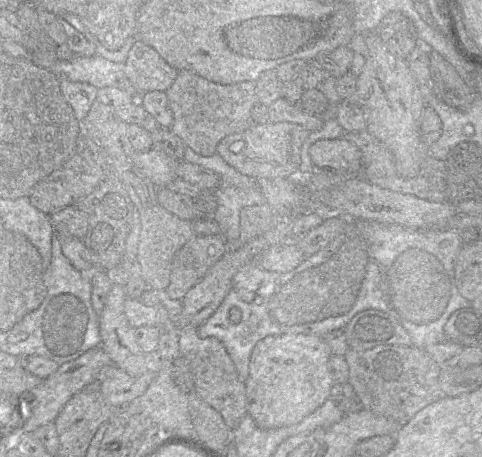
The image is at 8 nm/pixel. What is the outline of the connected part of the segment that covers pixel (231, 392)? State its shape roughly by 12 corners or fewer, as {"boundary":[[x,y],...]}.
{"boundary":[[179,324],[195,393],[233,431],[248,414],[245,383],[223,343]]}

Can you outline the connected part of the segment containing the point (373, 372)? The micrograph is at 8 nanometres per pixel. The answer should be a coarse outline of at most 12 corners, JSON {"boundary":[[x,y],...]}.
{"boundary":[[415,346],[349,348],[363,408],[405,425],[440,399],[442,365]]}

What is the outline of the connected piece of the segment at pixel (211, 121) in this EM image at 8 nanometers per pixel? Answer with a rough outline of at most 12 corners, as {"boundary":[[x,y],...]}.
{"boundary":[[181,70],[165,92],[170,130],[210,157],[252,125],[255,82]]}

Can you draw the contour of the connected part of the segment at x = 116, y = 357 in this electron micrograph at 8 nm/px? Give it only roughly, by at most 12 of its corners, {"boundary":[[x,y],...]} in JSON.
{"boundary":[[113,284],[99,315],[101,348],[127,374],[148,372],[146,354]]}

